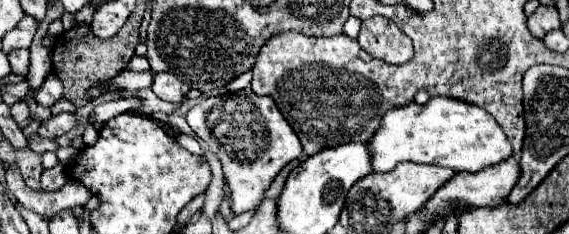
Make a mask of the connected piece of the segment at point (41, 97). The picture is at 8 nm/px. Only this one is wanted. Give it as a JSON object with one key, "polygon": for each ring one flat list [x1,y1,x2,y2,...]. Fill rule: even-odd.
{"polygon":[[48,74,42,82,42,86,38,88,34,100,42,106,52,106,56,100,60,100,64,94,62,94,62,82,54,76,54,74]]}

